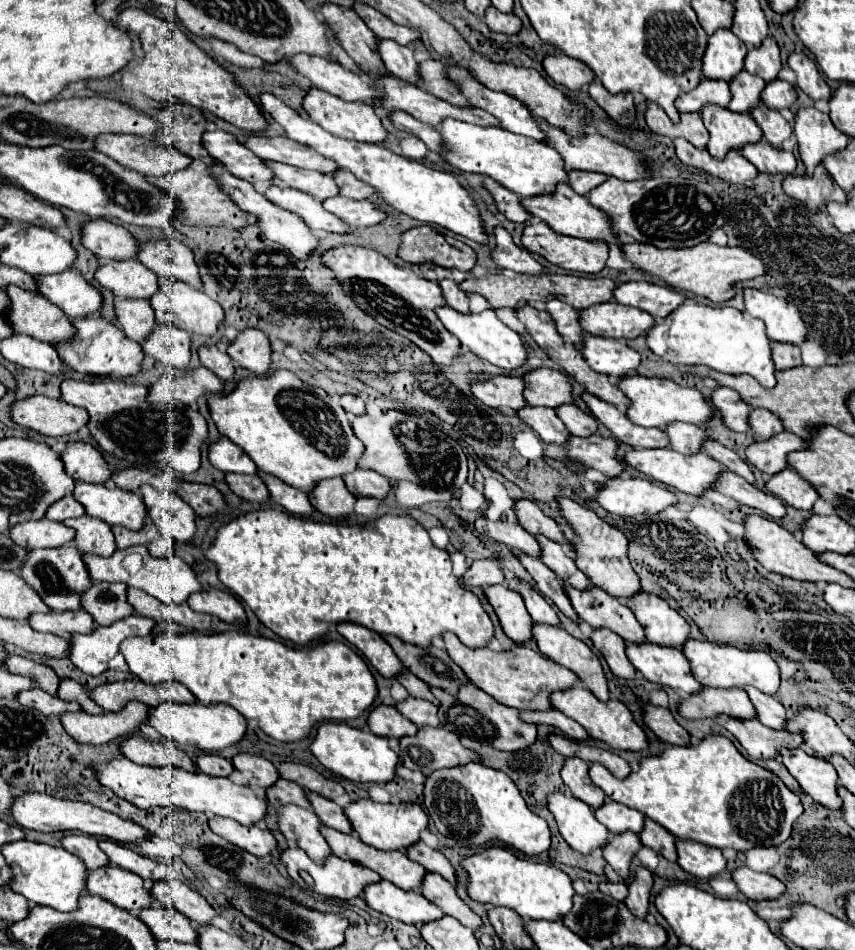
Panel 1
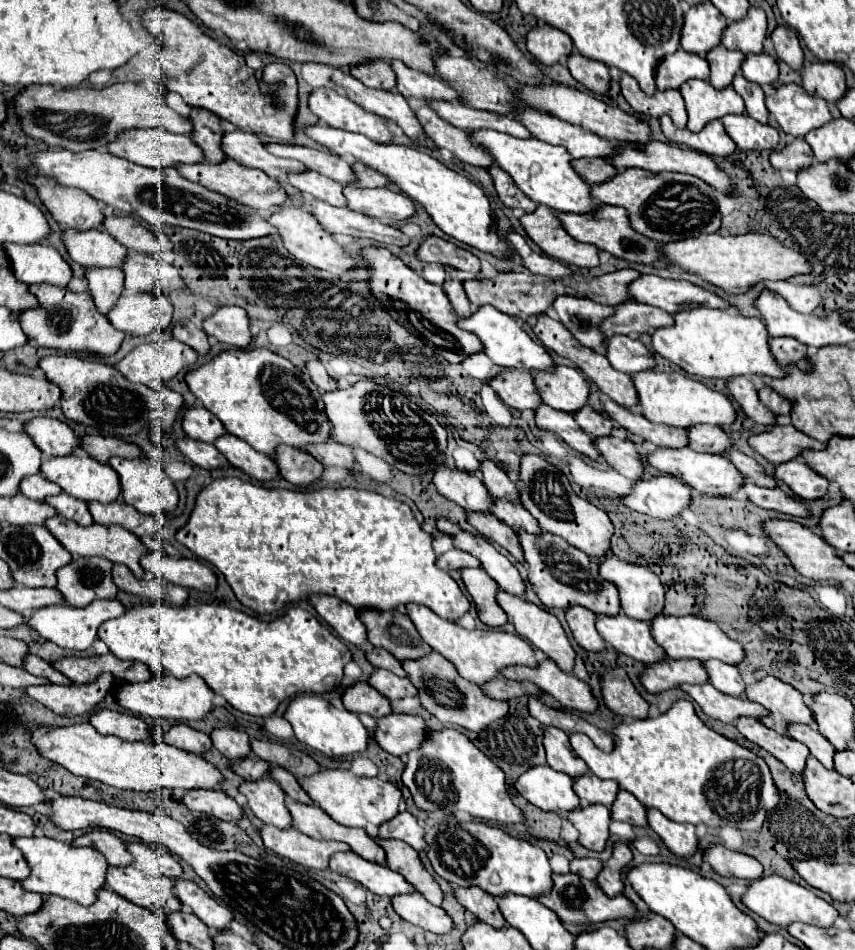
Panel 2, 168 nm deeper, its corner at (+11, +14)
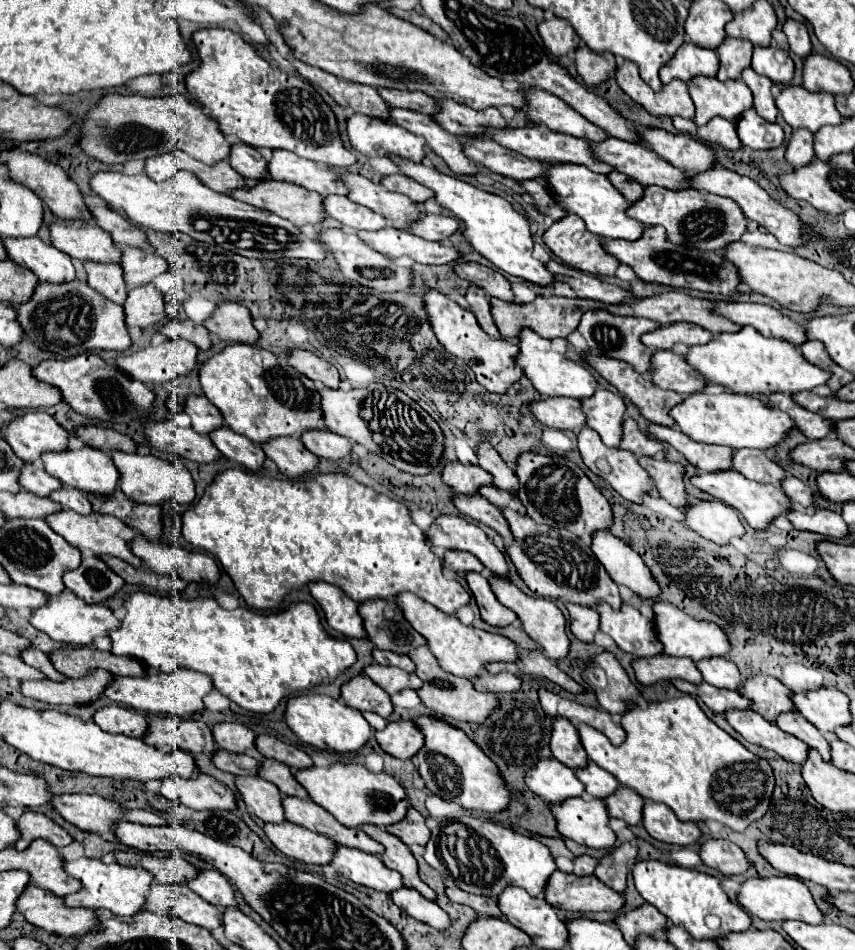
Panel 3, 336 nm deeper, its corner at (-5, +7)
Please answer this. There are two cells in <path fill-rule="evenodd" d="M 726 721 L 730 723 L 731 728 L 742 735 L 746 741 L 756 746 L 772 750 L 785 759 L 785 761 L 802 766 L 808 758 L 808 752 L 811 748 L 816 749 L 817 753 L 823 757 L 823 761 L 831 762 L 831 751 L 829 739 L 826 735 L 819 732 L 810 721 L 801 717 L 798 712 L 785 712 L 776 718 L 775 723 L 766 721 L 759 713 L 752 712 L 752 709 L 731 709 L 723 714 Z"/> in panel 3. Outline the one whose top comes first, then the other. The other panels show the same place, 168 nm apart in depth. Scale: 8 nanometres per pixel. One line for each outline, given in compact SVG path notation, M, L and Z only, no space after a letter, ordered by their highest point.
M751 708L731 709L723 715L731 728L749 743L772 750L785 761L799 766L807 760L811 747L782 731L775 723L766 721L759 713L752 712Z
M782 713L776 718L775 725L785 733L797 737L808 747L816 749L817 753L823 757L823 761L831 762L828 737L819 732L818 728L814 727L810 721L805 720L805 717L801 717L800 713Z

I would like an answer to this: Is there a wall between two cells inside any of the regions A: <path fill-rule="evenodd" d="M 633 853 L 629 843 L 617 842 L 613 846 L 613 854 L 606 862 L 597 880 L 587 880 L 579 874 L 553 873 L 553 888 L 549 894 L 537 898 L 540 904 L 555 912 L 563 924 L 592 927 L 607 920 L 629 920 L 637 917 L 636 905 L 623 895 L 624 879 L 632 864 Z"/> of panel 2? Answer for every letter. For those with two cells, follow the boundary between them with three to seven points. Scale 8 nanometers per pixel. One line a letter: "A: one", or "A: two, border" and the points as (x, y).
A: two, border (595, 880), (596, 884), (607, 895), (622, 894)

